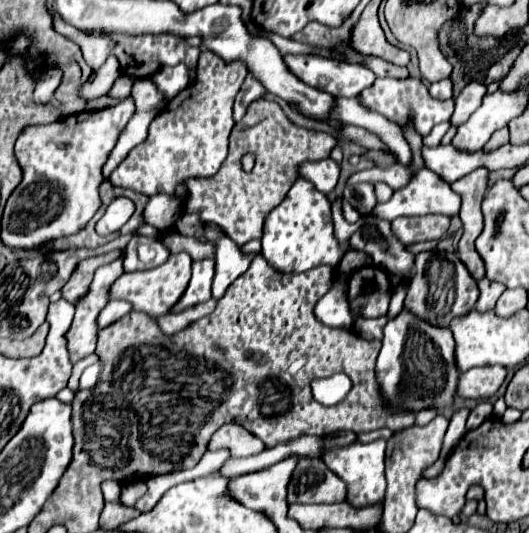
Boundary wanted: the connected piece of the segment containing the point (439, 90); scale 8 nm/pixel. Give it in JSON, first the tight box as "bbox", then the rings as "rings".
{"bbox":[429,79,453,99],"rings":[[[443,79],[443,81],[437,81],[429,87],[431,95],[435,99],[451,99],[453,97],[453,91],[451,91],[451,81],[449,79]]]}

